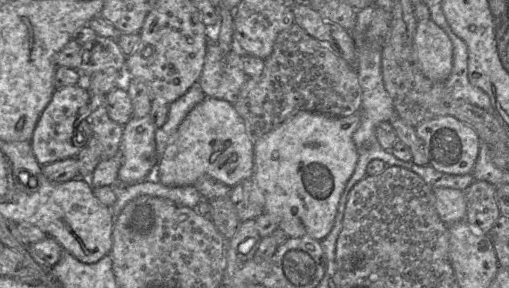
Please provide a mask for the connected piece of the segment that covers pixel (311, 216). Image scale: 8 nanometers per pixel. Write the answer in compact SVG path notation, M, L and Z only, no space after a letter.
M360 110L345 117L299 111L254 143L252 179L263 194L264 212L275 217L278 227L290 238L311 237L323 240L331 231L338 205L358 161L353 135L360 124Z

